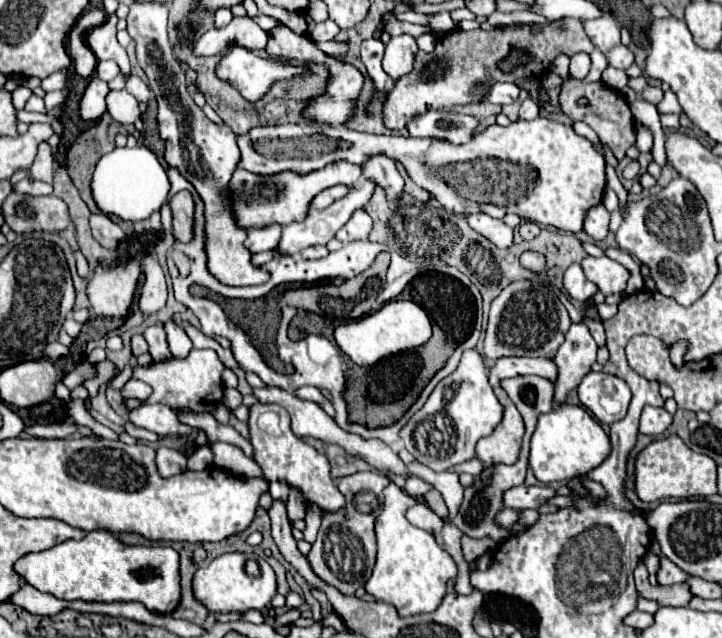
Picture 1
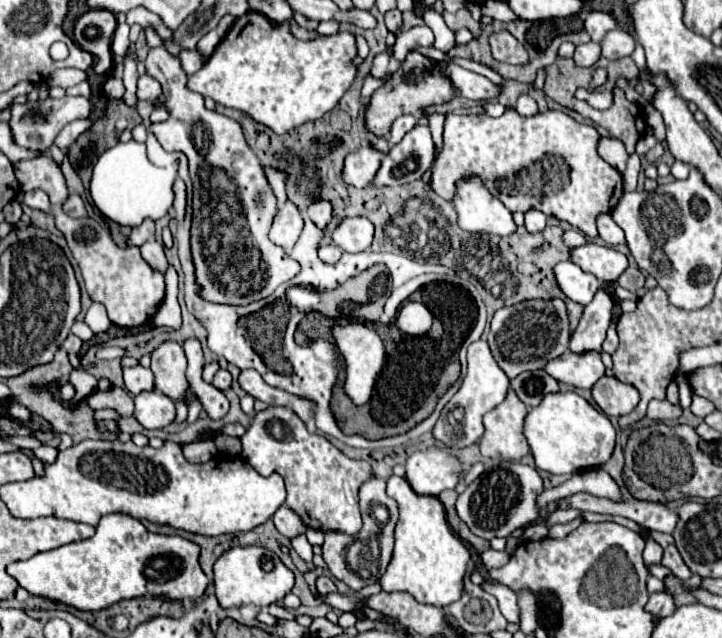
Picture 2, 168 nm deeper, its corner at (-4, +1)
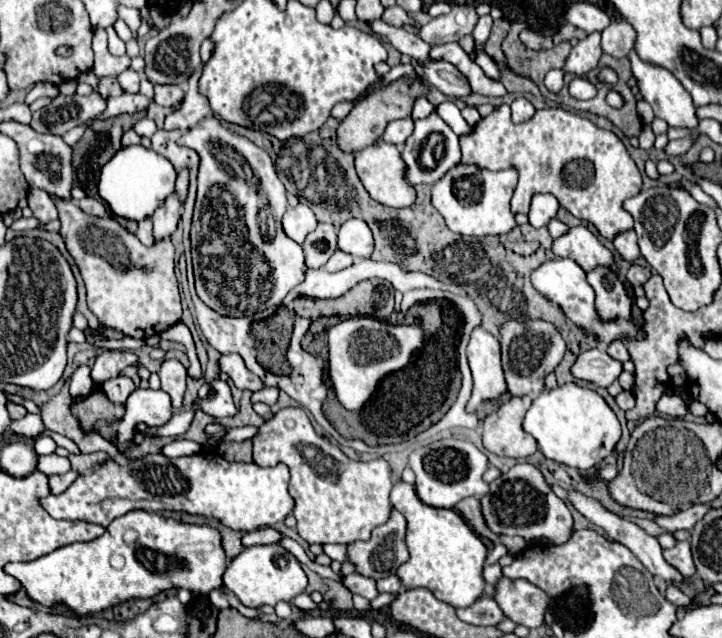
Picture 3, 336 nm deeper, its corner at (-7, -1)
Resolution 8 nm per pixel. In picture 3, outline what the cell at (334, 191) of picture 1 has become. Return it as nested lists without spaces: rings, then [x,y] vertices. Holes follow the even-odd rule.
[[[318,224],[304,240],[306,268],[322,268],[336,250],[336,228],[332,224]]]

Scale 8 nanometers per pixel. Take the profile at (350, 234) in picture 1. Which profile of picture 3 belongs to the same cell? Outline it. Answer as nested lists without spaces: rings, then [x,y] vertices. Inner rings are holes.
[[[356,218],[344,222],[342,228],[338,230],[338,248],[352,256],[370,258],[374,240],[372,240],[372,232],[370,232],[368,224],[364,224],[364,220],[356,220]]]

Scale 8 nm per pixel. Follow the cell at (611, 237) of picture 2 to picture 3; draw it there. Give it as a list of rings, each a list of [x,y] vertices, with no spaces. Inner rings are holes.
[[[628,230],[628,232],[620,234],[620,236],[616,236],[614,246],[616,246],[618,254],[628,262],[634,262],[640,256],[640,248],[636,244],[636,232],[634,230]]]

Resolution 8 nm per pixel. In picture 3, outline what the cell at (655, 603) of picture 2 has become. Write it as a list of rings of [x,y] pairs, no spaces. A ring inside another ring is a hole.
[[[670,584],[670,586],[668,586],[666,598],[668,598],[672,604],[676,604],[678,608],[690,608],[690,604],[692,604],[692,600],[690,600],[690,598],[680,590],[680,586],[676,586],[676,584]]]

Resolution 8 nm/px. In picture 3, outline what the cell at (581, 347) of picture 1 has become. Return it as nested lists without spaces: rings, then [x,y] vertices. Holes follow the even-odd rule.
[[[596,266],[586,274],[586,278],[596,292],[596,308],[602,320],[630,318],[632,300],[626,292],[624,282],[610,266]]]

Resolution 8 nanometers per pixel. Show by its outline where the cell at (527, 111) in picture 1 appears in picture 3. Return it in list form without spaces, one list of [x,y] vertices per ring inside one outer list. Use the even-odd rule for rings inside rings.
[[[516,98],[512,104],[510,104],[510,110],[512,110],[512,120],[518,124],[518,122],[526,122],[528,118],[534,116],[534,106],[526,100],[526,98]]]

